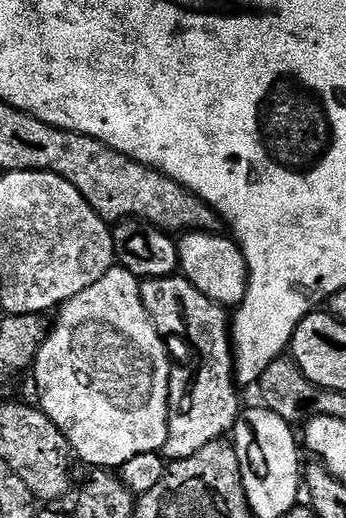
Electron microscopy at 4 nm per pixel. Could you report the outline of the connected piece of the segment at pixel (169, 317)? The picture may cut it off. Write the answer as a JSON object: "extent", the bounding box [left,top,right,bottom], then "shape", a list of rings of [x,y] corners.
{"extent":[140,273,242,461],"shape":[[[180,273],[143,280],[140,297],[152,324],[161,335],[185,339],[196,350],[196,372],[192,375],[188,403],[169,402],[168,436],[162,452],[168,461],[185,459],[198,453],[202,445],[225,438],[233,430],[242,410],[242,403],[236,396],[238,387],[234,382],[230,319],[227,314],[224,316],[225,308],[221,304],[206,297],[206,293],[199,291]]]}

